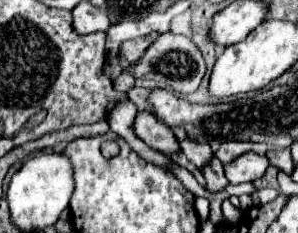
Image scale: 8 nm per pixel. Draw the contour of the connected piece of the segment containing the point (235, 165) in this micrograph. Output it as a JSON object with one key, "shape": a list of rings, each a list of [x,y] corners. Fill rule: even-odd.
{"shape":[[[254,151],[240,155],[238,159],[230,161],[230,165],[224,165],[226,177],[232,185],[254,181],[254,179],[262,177],[266,173],[266,169],[268,169],[268,157],[258,155]]]}

